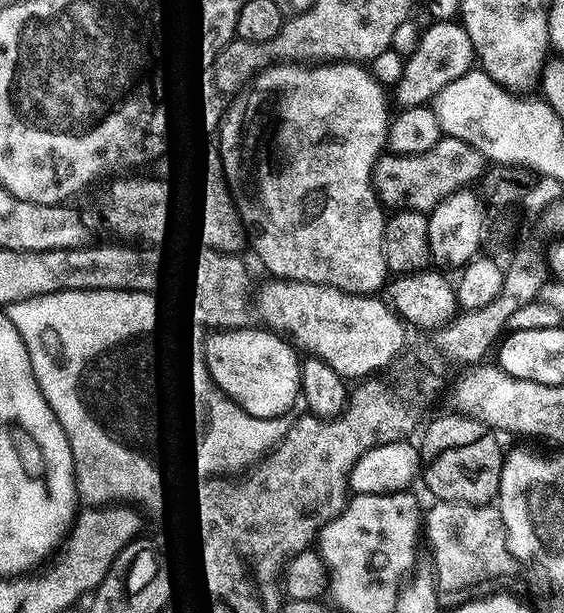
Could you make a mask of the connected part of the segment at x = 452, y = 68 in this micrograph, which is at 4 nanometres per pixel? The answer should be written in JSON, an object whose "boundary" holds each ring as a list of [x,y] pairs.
{"boundary":[[[437,20],[429,27],[419,44],[415,59],[404,68],[399,78],[399,106],[426,106],[438,99],[453,80],[465,76],[477,66],[477,47],[472,34],[459,20]]]}

